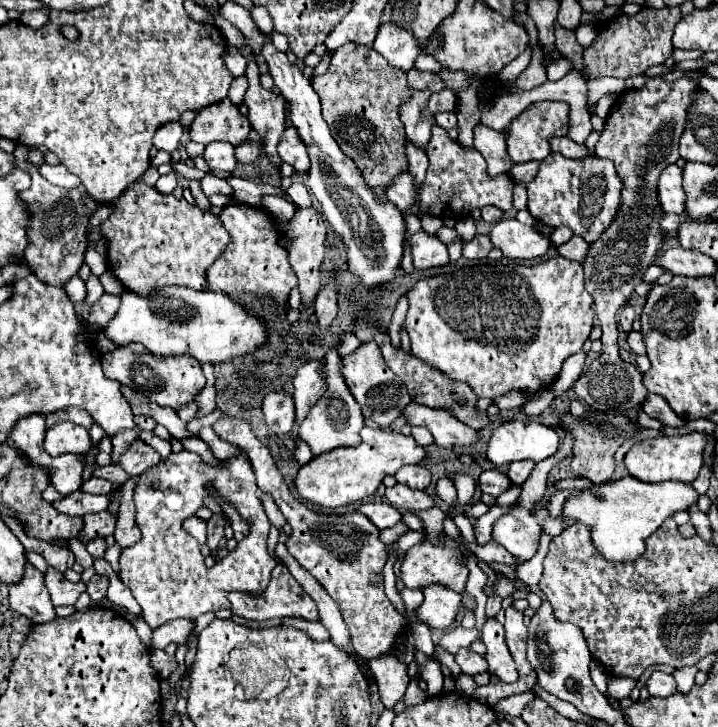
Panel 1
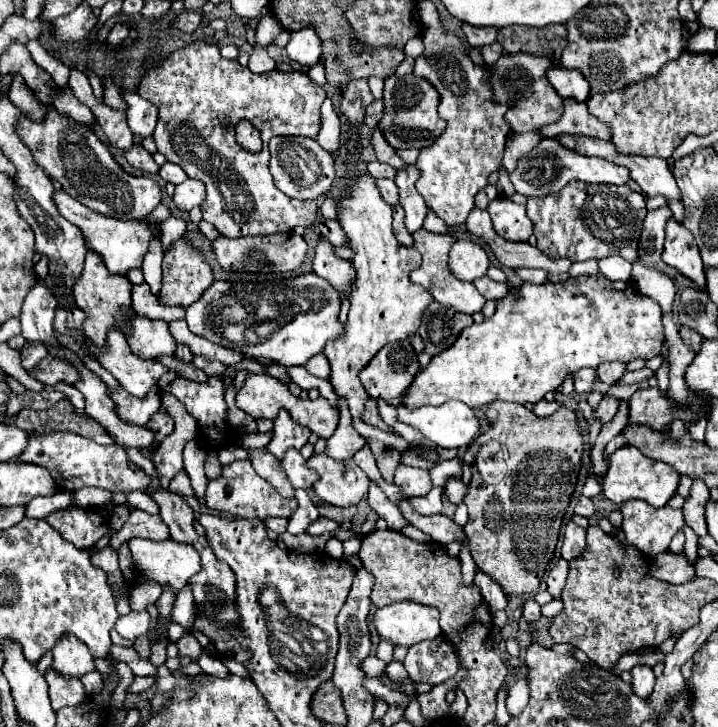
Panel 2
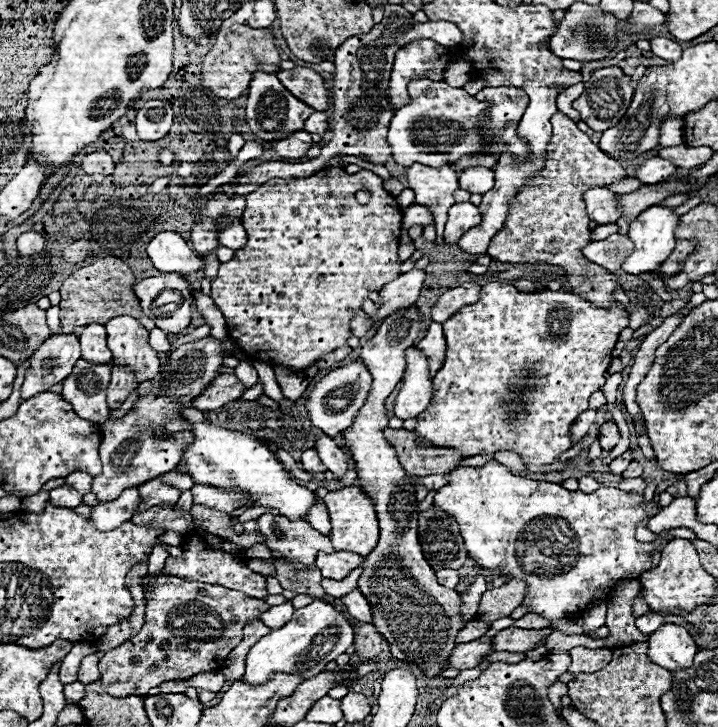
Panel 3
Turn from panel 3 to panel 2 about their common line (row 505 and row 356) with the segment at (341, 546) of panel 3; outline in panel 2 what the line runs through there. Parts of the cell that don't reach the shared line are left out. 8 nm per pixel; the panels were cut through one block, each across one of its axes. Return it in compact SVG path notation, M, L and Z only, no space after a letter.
M358 174L352 180L350 186L350 194L342 196L338 202L338 222L342 226L342 230L346 232L346 236L350 238L350 246L356 250L356 256L352 260L358 276L356 282L352 286L352 296L350 296L350 314L348 314L348 322L346 322L346 336L340 336L338 340L332 340L330 344L326 344L324 348L324 356L328 358L330 366L332 366L332 386L334 390L344 396L348 400L352 418L360 418L364 412L364 400L368 398L358 372L372 360L372 356L386 344L390 342L402 342L412 338L418 332L418 324L420 318L424 316L426 308L434 302L434 298L430 296L430 292L426 292L422 286L416 286L410 282L410 272L414 268L418 268L418 264L422 262L422 256L418 256L416 248L404 248L398 244L398 240L394 240L392 234L392 206L386 204L380 196L380 192L374 186L376 178L372 178L370 174Z

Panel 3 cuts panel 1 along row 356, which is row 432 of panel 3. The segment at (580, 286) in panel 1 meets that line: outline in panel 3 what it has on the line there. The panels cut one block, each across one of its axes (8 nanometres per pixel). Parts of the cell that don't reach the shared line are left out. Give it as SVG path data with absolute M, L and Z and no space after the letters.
M490 282L490 284L482 286L478 302L464 306L460 312L456 312L452 318L448 318L444 322L444 336L446 336L446 344L448 344L446 360L444 360L444 366L434 376L434 394L430 400L430 408L426 408L426 412L422 412L422 416L418 416L418 424L416 424L418 436L430 444L442 444L444 448L458 448L464 456L476 456L480 452L490 454L490 452L502 452L502 450L516 452L528 462L528 470L540 472L542 466L556 462L556 456L560 452L566 452L568 448L572 448L572 442L568 436L570 426L584 410L588 410L588 398L604 386L604 382L606 382L604 374L610 366L612 350L618 342L620 330L626 326L628 326L628 308L618 300L614 300L612 306L608 306L608 308L596 308L592 302L588 302L568 290L552 292L546 288L540 292L520 292L514 286L502 284L502 282Z

